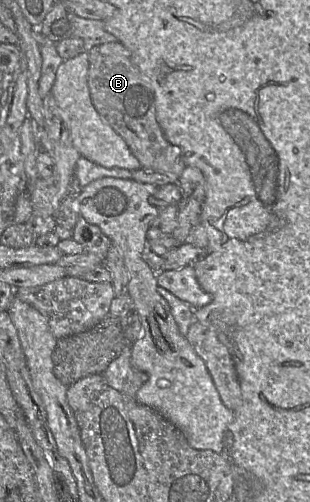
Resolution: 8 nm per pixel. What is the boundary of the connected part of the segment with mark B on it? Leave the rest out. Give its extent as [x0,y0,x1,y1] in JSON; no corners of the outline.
[88,41,186,181]

